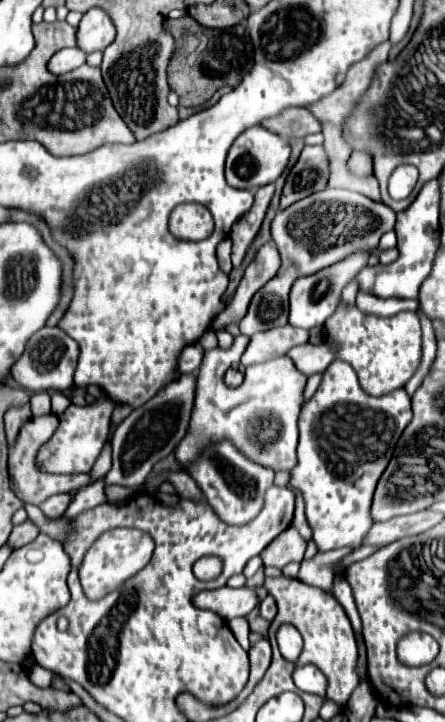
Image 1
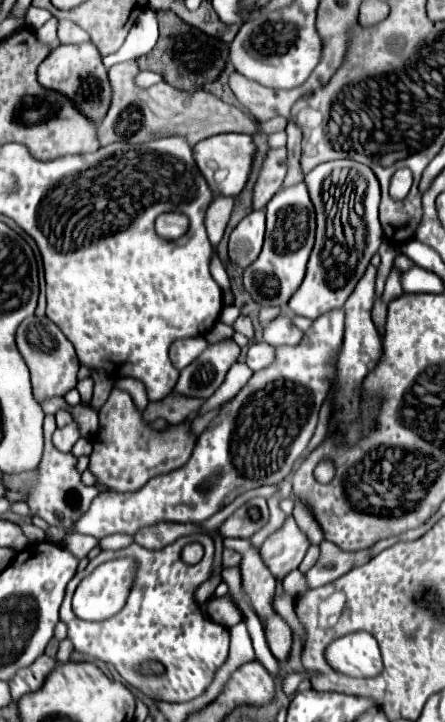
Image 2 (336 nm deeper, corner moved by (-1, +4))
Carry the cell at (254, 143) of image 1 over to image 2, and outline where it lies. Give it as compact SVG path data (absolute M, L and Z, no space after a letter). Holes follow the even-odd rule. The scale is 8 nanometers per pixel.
M238 133L214 135L194 145L194 161L200 173L206 177L206 183L210 185L214 195L236 197L248 179L252 157L254 157L254 143L250 135L238 135Z

